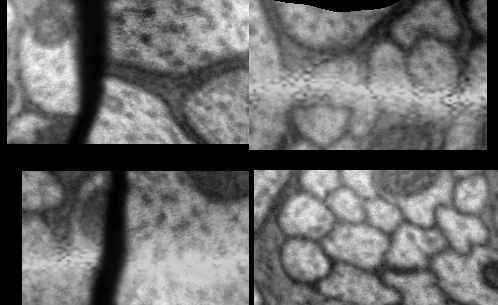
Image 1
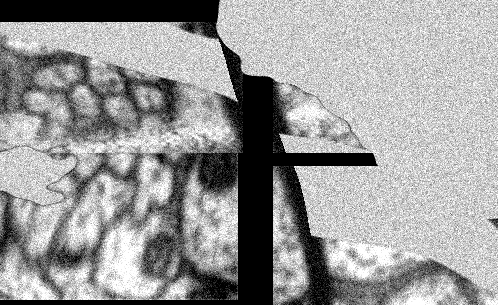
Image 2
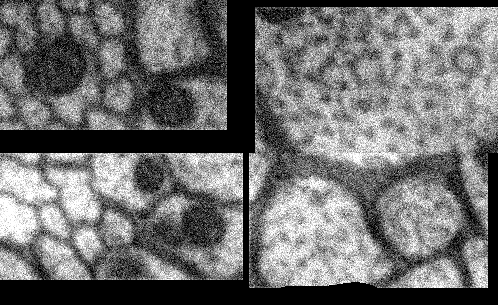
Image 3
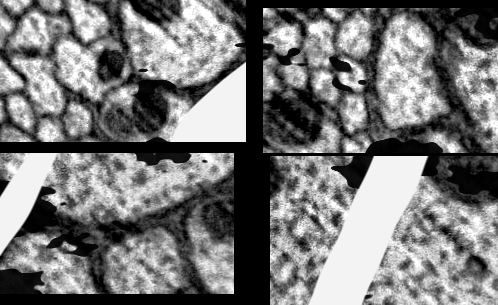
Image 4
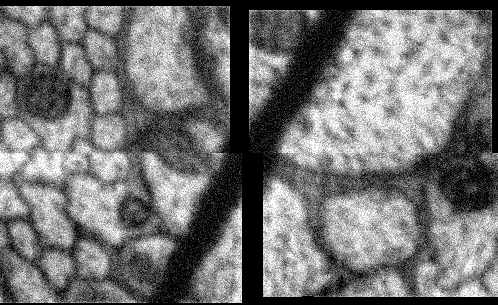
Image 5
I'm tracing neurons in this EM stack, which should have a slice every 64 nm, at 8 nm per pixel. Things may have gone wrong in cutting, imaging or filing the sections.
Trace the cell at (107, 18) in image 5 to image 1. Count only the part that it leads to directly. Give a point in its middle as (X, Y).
(435, 63)

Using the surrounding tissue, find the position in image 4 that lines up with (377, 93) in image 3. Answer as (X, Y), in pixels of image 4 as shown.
(386, 298)

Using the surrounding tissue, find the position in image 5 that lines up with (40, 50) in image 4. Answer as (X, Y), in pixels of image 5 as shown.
(50, 183)

